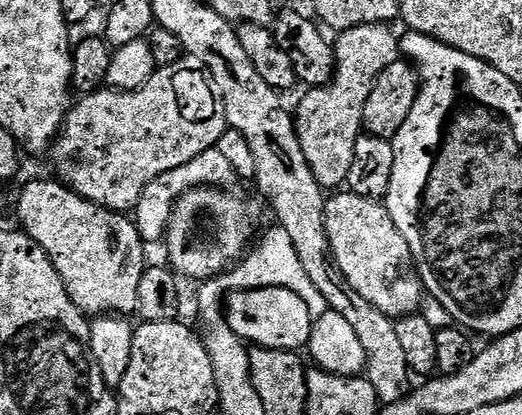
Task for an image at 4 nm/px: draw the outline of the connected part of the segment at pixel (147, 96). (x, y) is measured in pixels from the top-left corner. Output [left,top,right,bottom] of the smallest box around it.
[52,57,226,213]

